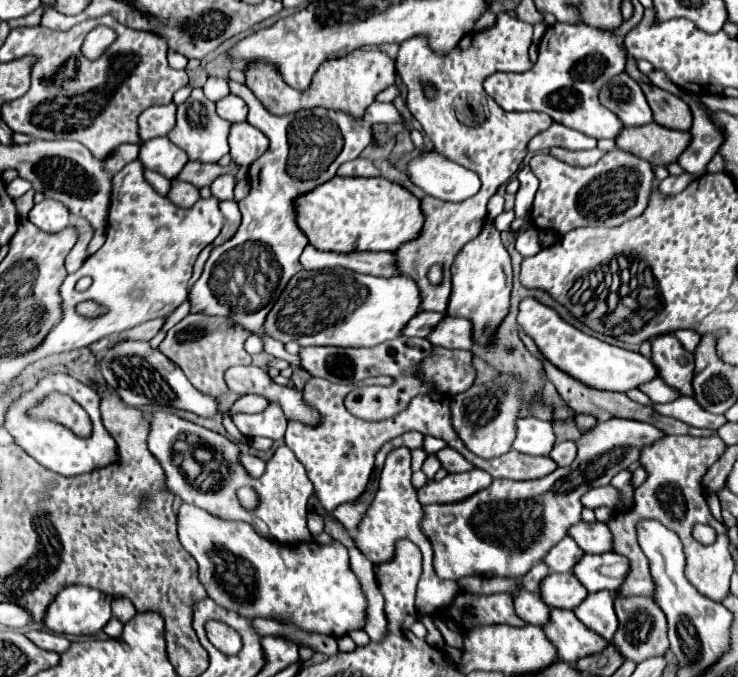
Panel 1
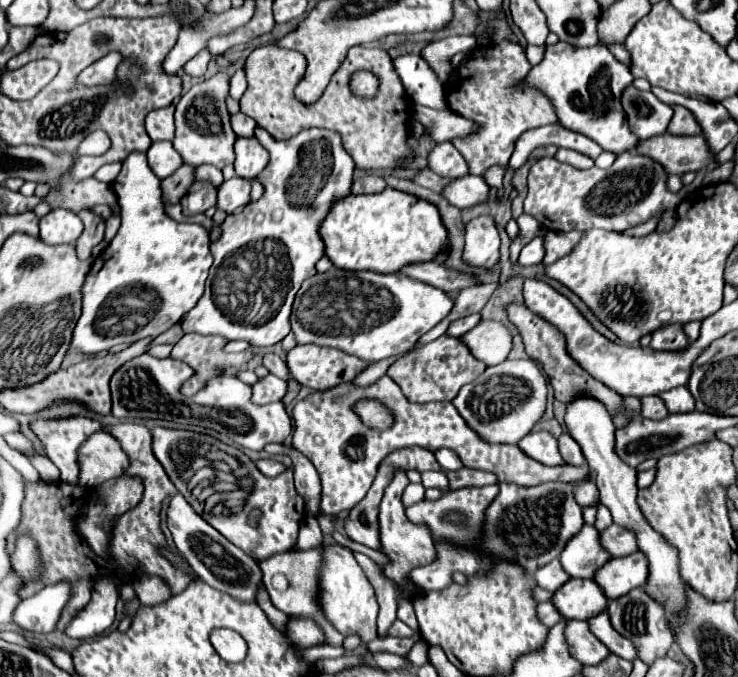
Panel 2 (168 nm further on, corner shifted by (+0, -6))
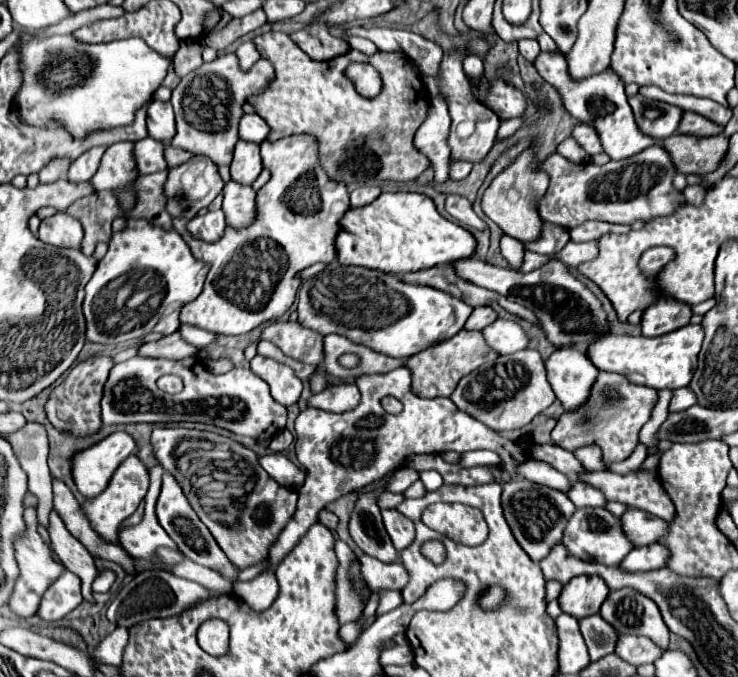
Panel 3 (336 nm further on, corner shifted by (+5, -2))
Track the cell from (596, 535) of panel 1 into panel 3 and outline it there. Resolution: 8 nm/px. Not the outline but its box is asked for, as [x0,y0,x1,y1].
[621,508,667,546]

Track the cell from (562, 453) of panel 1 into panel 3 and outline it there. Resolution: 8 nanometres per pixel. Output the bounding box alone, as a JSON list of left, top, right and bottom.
[551,372,657,462]

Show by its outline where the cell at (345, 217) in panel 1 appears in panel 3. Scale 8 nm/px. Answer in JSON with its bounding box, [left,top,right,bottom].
[335,192,475,274]

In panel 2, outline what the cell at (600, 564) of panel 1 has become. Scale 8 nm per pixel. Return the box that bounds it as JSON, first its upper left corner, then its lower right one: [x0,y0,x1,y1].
[594,552,648,598]

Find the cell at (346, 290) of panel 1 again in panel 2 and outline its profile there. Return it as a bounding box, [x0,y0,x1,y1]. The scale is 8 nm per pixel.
[292,268,454,364]

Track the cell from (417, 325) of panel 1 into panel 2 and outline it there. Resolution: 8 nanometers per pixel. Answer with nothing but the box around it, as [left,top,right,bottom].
[446,314,480,336]

